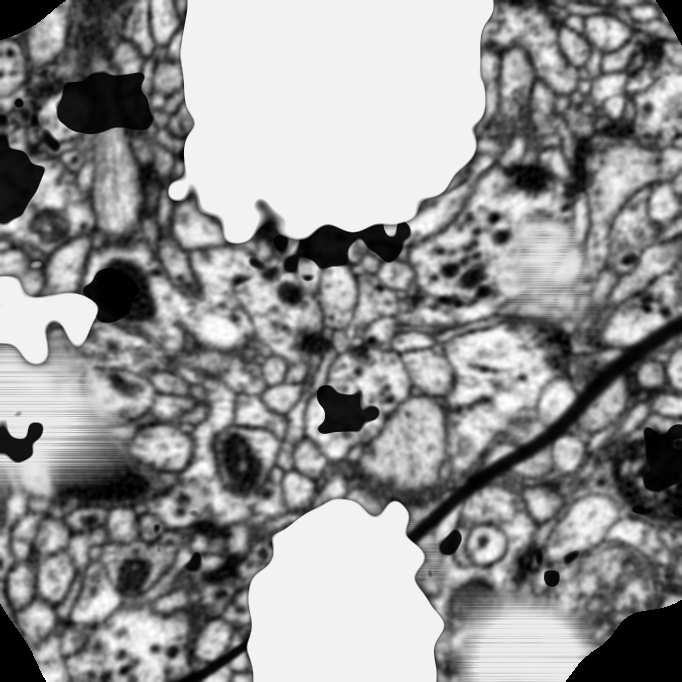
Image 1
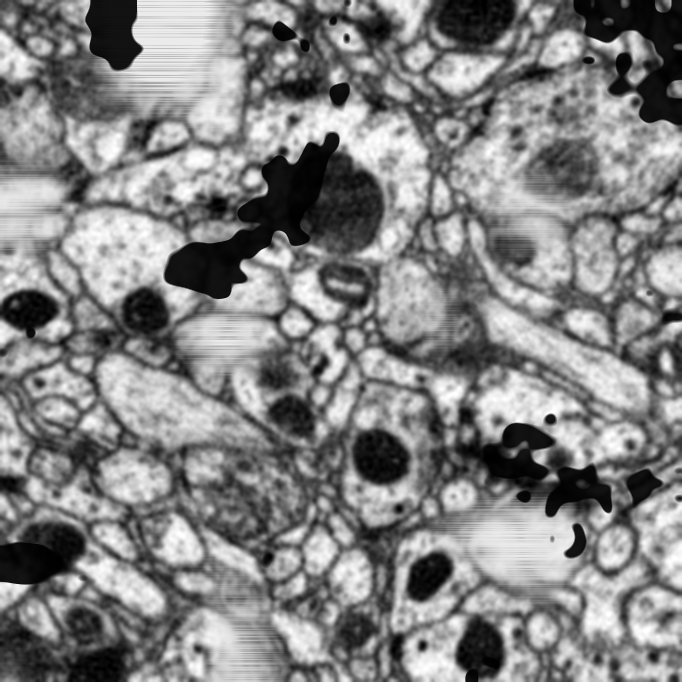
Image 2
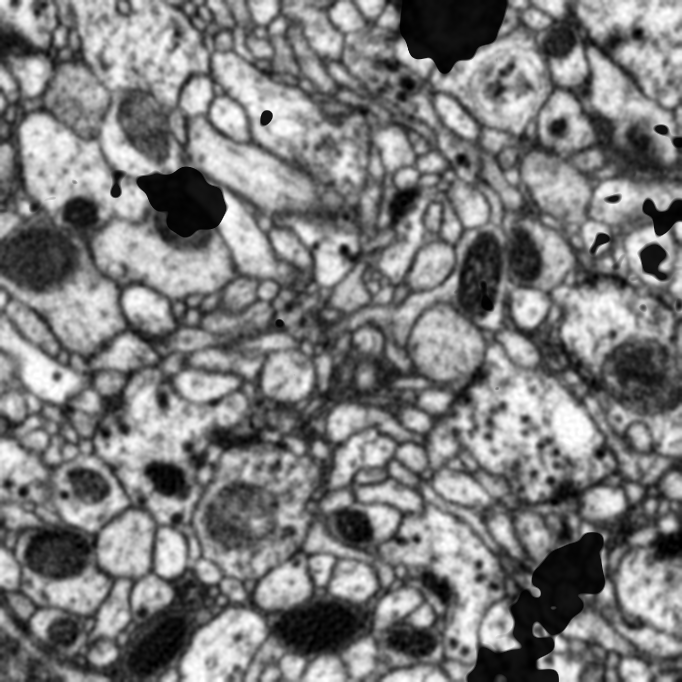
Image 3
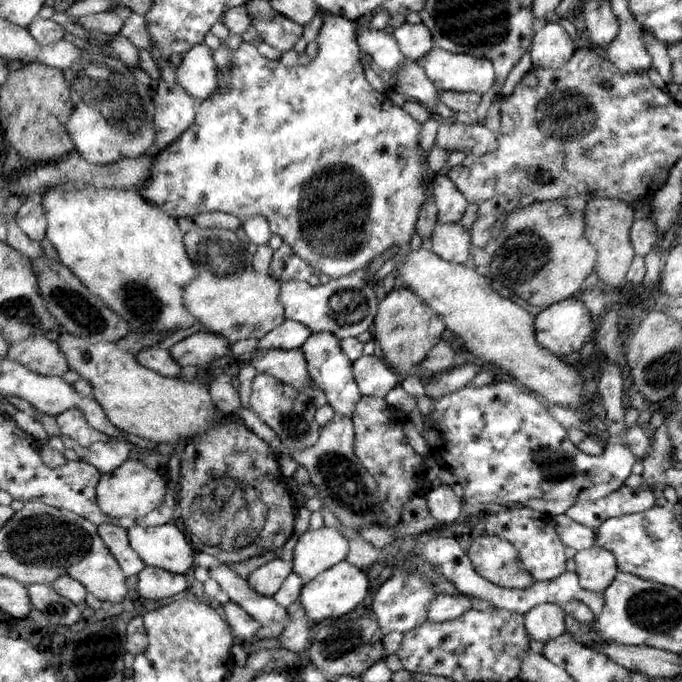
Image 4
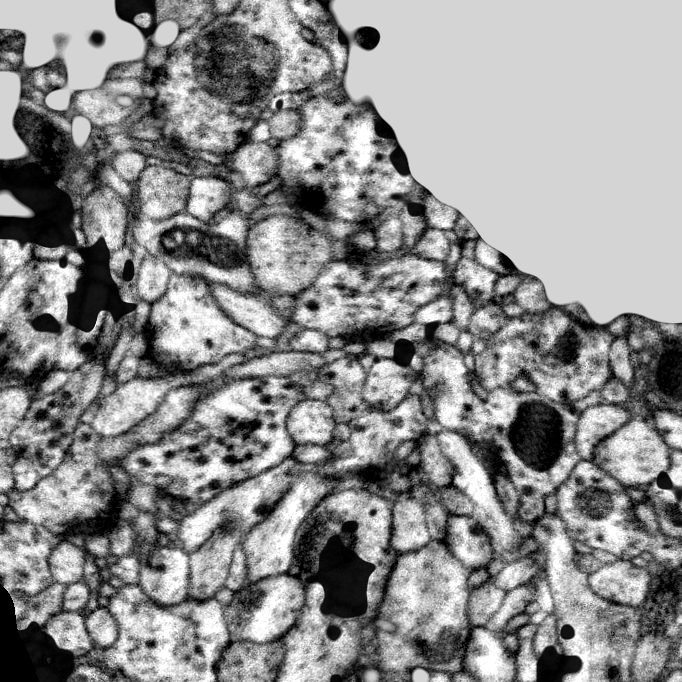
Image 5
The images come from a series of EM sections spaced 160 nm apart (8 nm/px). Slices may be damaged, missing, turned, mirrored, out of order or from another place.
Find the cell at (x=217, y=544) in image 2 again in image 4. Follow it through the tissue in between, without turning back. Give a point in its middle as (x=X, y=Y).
(x=238, y=590)

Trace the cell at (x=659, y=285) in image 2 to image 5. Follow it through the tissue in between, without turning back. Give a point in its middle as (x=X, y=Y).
(x=101, y=102)

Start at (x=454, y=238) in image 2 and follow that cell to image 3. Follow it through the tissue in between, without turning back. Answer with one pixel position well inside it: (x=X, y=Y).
(x=432, y=265)

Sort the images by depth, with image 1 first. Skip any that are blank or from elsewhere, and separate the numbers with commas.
1, 5, 3, 4, 2

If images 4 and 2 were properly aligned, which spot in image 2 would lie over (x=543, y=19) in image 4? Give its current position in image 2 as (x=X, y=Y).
(x=554, y=20)

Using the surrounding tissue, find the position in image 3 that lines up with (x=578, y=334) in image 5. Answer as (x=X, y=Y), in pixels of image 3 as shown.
(x=254, y=558)

